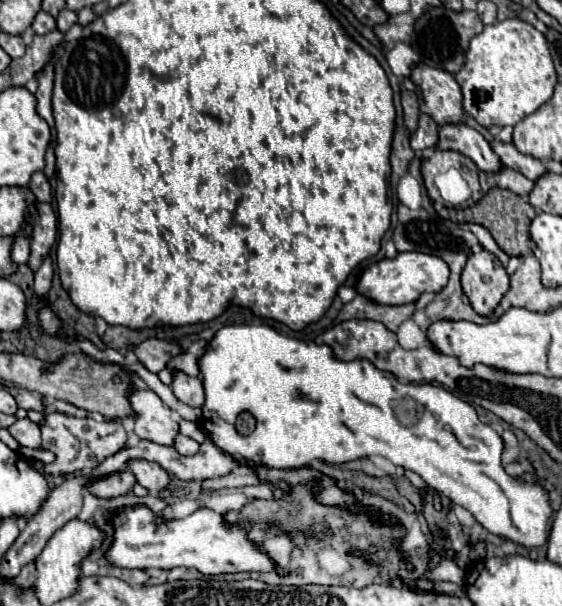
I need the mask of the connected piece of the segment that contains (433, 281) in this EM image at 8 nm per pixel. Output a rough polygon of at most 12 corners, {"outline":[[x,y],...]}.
{"outline":[[411,251],[367,267],[355,289],[381,305],[415,303],[449,279],[443,259]]}

